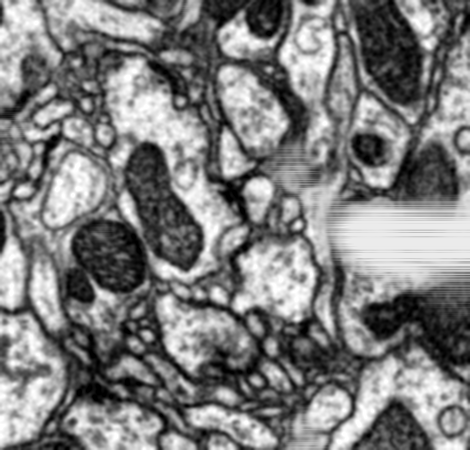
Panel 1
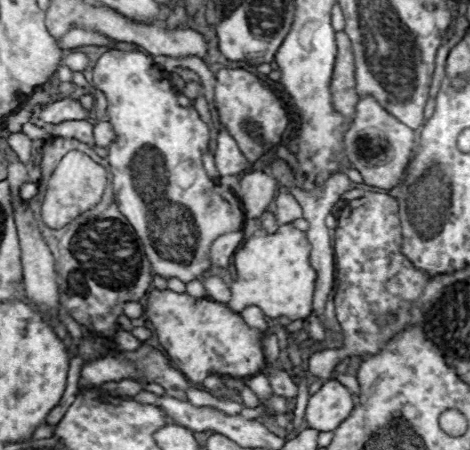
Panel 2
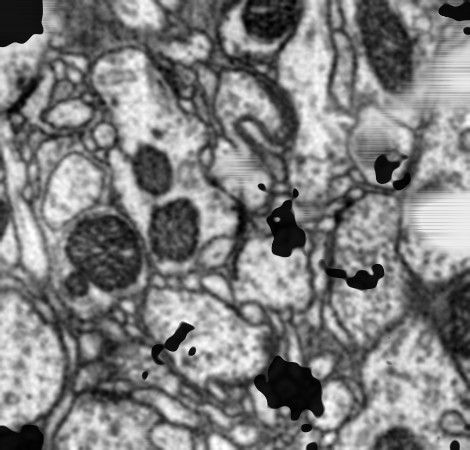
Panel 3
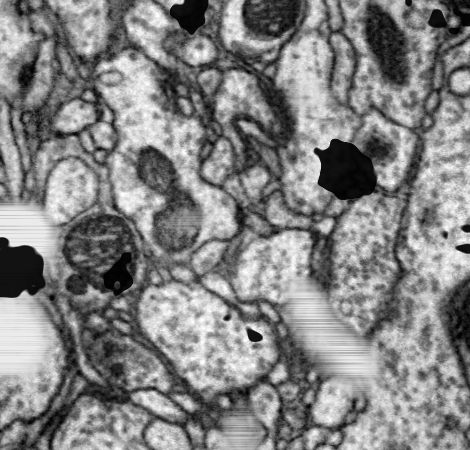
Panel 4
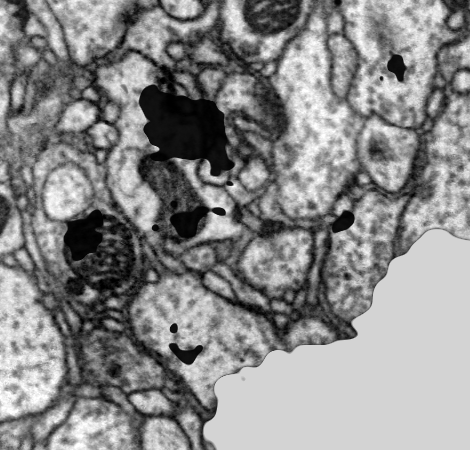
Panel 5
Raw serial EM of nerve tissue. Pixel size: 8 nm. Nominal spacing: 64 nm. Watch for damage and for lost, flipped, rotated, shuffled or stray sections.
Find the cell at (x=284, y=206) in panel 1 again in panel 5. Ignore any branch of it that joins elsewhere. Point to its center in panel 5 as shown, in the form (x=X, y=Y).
(x=270, y=211)

